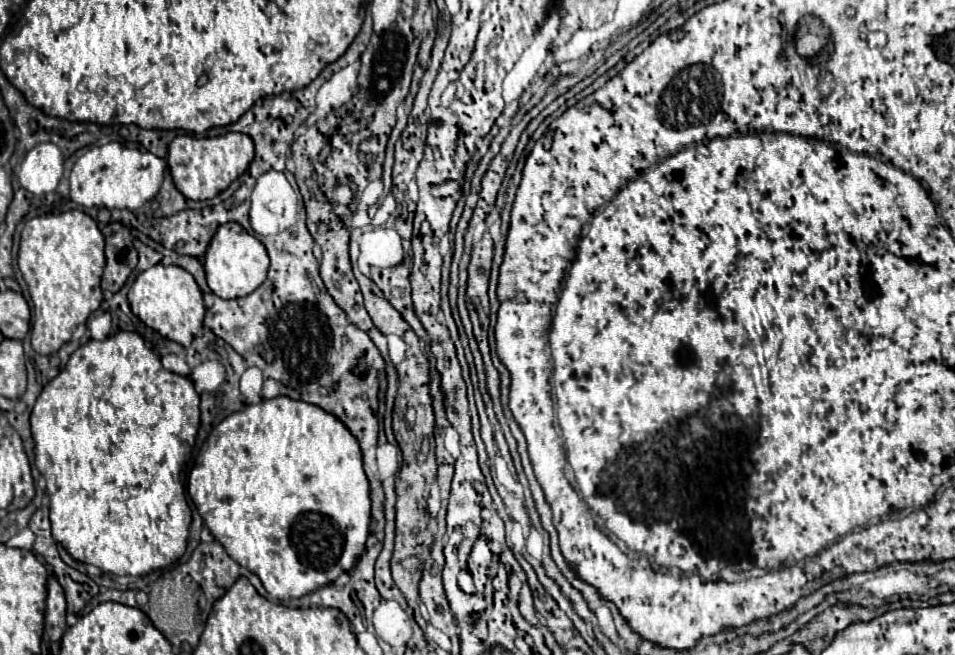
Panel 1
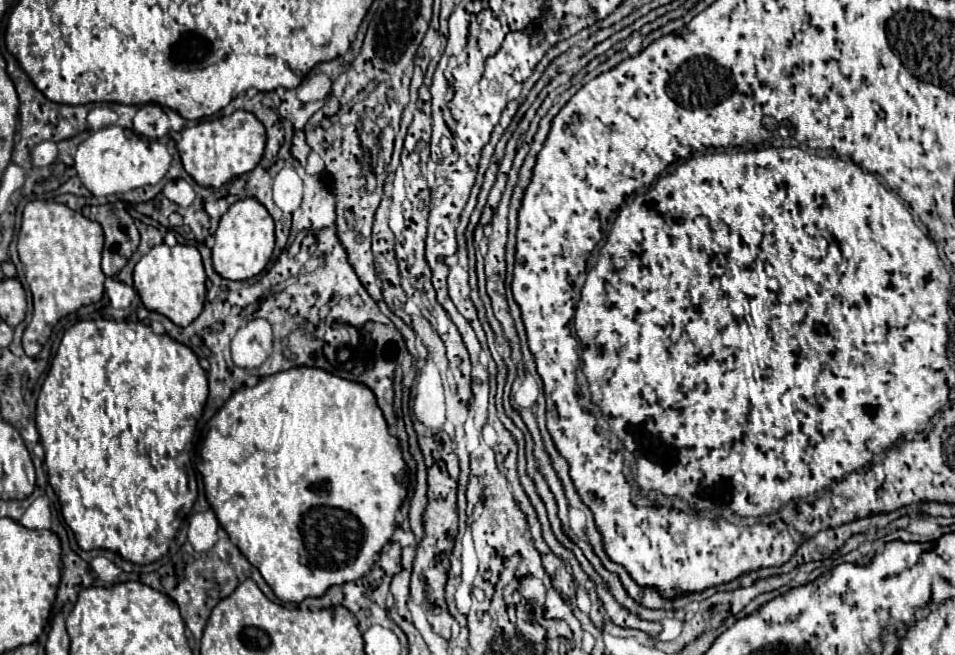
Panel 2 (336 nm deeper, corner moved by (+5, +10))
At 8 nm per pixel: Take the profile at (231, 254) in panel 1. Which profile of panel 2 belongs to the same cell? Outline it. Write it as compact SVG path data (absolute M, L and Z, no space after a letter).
M253 197L235 201L229 211L221 217L215 231L213 245L213 267L223 279L251 279L265 269L275 247L275 225L267 209Z

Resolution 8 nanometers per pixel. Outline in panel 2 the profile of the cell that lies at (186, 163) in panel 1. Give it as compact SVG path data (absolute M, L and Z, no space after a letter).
M235 111L229 117L215 121L199 121L193 127L181 131L181 141L177 143L185 171L201 187L221 187L223 183L249 173L257 167L265 149L265 127L249 111Z

